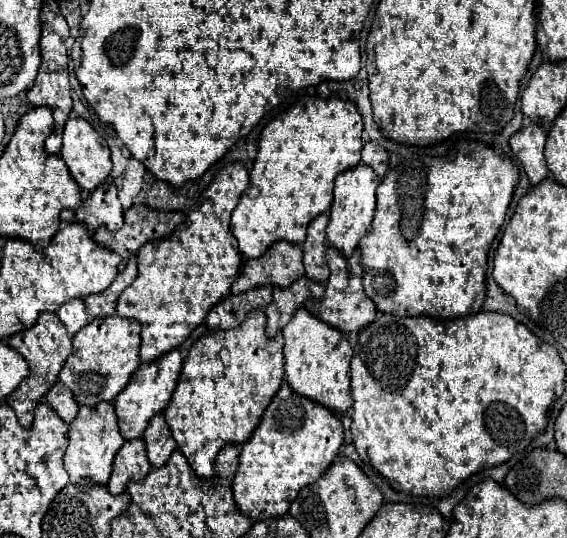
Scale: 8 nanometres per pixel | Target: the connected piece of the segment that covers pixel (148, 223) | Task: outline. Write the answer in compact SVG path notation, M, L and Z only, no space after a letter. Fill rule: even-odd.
M132 205L124 213L124 225L116 233L108 233L106 227L98 227L94 233L94 239L112 251L116 251L122 261L128 259L128 255L138 253L138 249L152 241L168 235L176 225L184 221L182 211L158 211L148 205Z

